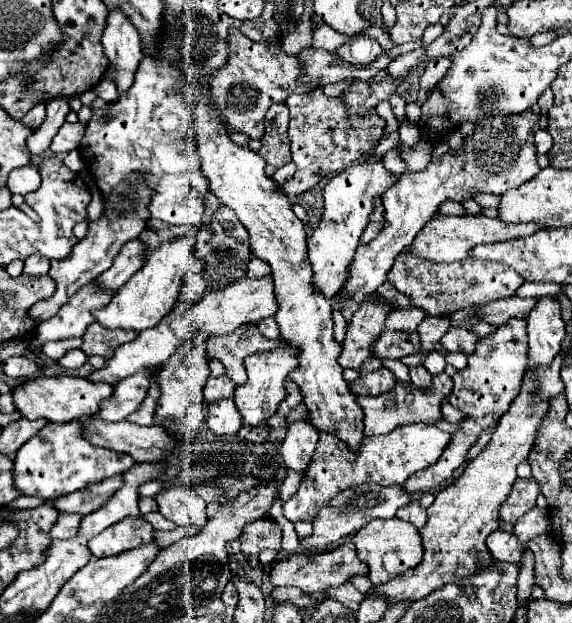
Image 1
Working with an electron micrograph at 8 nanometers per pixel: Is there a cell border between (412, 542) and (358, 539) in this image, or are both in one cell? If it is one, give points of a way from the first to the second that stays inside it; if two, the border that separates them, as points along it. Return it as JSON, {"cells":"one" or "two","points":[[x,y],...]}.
{"cells":"one","points":[[394,543]]}

